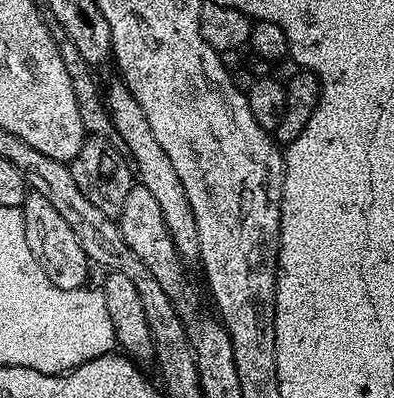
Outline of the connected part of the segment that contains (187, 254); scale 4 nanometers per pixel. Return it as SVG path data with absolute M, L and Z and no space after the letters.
M122 83L111 85L108 89L106 86L105 100L113 127L117 127L117 135L122 148L126 150L133 162L138 184L149 187L149 192L156 197L157 203L161 206L161 213L165 215L165 225L169 227L169 235L173 239L180 257L184 259L198 258L197 219L193 219L193 207L189 207L189 198L185 196L185 187L177 176L177 171L173 171L173 163L169 163L169 155L165 155L161 143L157 143L157 138L153 136L149 122L145 120L145 111L141 111L141 103L137 103L137 99L133 99L133 95Z

